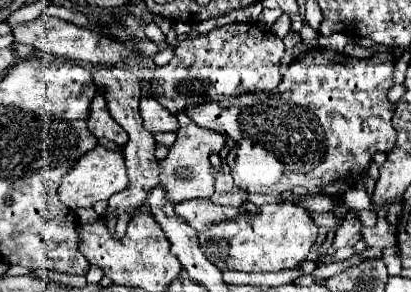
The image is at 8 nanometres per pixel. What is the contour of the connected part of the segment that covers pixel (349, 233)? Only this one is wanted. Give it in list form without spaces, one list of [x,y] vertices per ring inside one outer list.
[[[353,211],[345,217],[343,225],[337,229],[335,239],[333,239],[333,249],[341,249],[341,247],[351,247],[355,241],[359,241],[362,237],[361,229],[363,225],[355,219]]]

